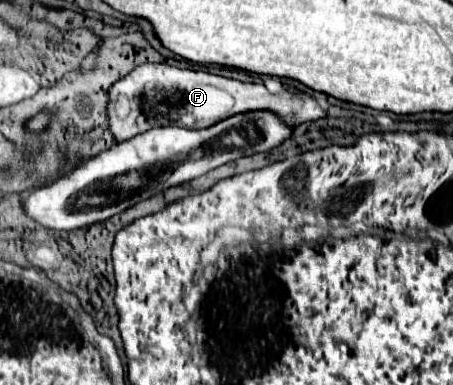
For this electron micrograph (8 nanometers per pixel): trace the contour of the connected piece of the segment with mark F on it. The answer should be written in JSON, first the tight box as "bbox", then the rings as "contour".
{"bbox":[108,63,328,141],"contour":[[[166,63],[140,65],[130,75],[126,75],[126,79],[114,83],[108,95],[108,121],[118,141],[132,139],[156,127],[204,129],[248,111],[272,111],[292,129],[328,115],[312,97],[304,93],[270,93],[262,83],[242,83],[202,69],[178,69]]]}

